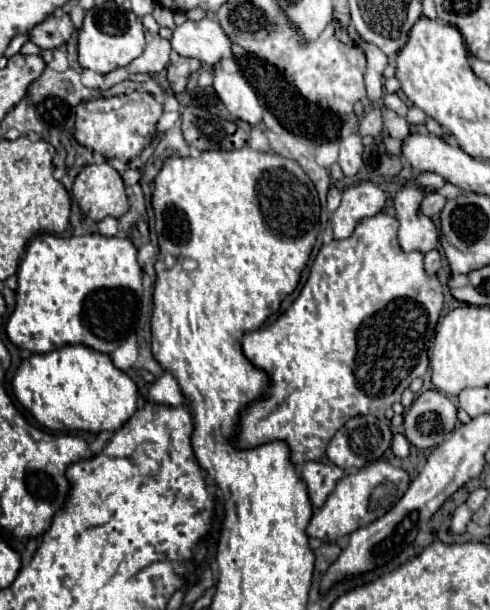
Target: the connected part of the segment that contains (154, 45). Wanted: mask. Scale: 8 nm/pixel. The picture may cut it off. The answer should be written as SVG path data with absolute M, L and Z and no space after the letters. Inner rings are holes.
M145 31L147 37L147 45L141 57L137 57L131 65L129 71L131 73L149 73L155 75L159 71L163 71L169 65L169 55L171 55L171 43L167 39L163 39L157 33L149 33Z

